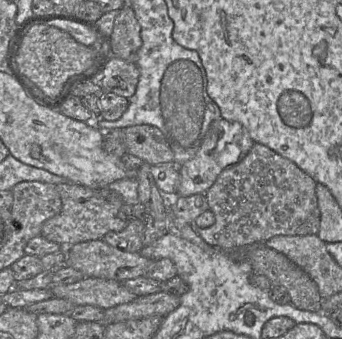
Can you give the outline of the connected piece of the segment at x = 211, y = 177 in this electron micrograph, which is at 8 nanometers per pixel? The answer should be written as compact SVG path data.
M223 118L211 123L195 156L179 167L179 184L176 196L187 197L205 192L215 183L225 168L241 161L250 151L254 141L248 130L239 122Z

